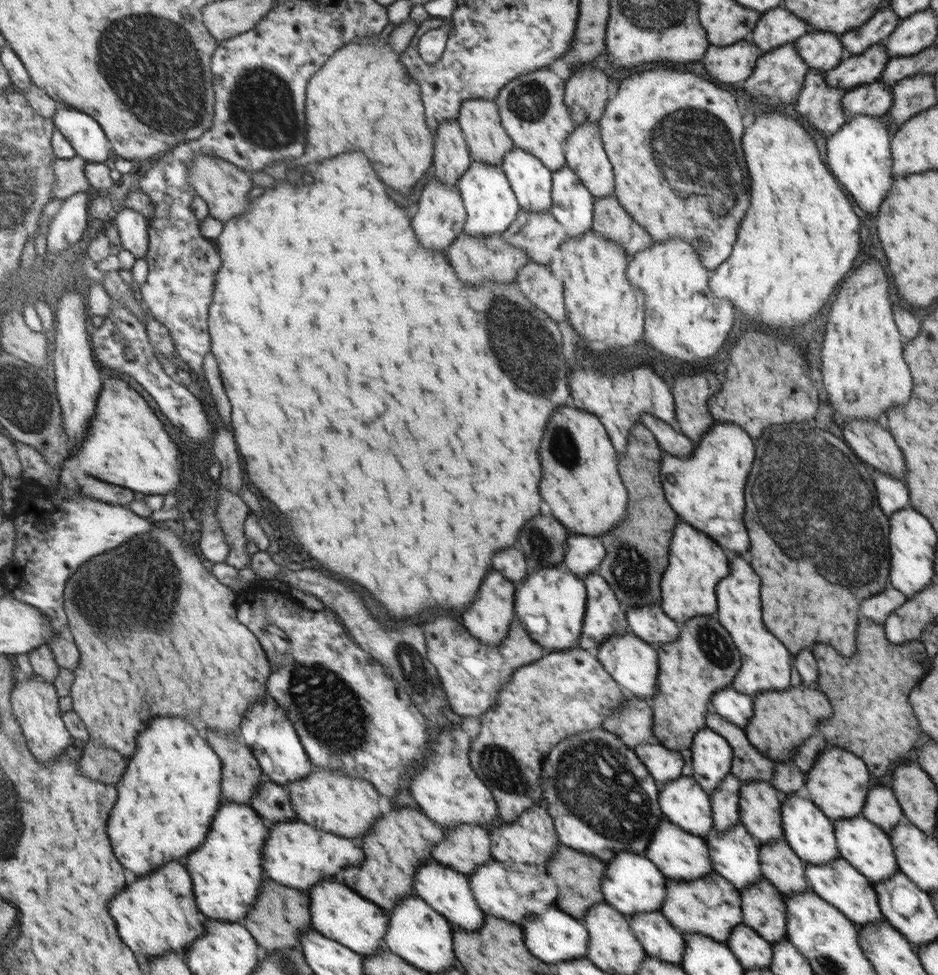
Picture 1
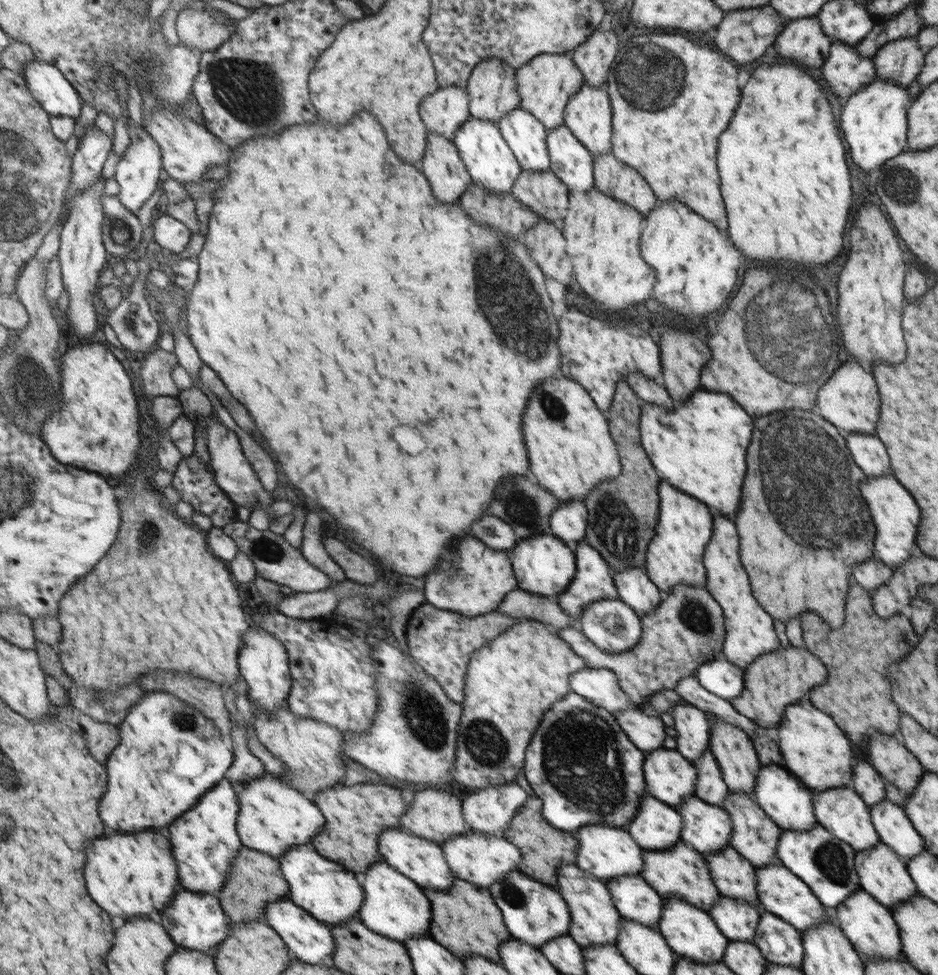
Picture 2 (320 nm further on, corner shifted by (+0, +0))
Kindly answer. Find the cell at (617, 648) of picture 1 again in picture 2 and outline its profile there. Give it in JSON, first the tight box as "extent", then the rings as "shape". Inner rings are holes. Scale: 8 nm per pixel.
{"extent":[578,598,643,654],"shape":[[[618,598],[613,600],[596,600],[584,608],[583,614],[578,618],[579,631],[588,637],[593,646],[601,652],[617,654],[625,650],[633,650],[640,643],[640,634],[643,626],[640,617],[628,604]]]}

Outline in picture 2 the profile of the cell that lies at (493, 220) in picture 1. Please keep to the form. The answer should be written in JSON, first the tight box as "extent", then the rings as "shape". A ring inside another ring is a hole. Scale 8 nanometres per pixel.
{"extent":[454,116,522,193],"shape":[[[472,116],[456,132],[454,140],[464,158],[465,166],[469,169],[473,182],[485,187],[490,193],[511,193],[512,184],[515,183],[522,169],[520,164],[517,164],[512,150],[503,140],[498,123]]]}

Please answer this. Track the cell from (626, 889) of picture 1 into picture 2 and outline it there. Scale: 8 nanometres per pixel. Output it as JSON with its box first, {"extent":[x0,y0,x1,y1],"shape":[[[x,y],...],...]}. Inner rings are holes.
{"extent":[574,823,643,883],"shape":[[[593,823],[579,828],[574,837],[578,842],[575,864],[590,877],[605,883],[621,875],[640,874],[643,868],[643,848],[632,839],[627,830],[619,830],[603,823]]]}

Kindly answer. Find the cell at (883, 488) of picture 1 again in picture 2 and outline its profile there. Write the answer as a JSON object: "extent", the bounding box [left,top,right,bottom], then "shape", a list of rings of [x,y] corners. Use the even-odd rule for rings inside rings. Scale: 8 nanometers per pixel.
{"extent":[845,433,889,477],"shape":[[[849,433],[845,435],[845,446],[853,456],[855,464],[863,470],[865,477],[889,474],[889,458],[883,444],[869,434]]]}

